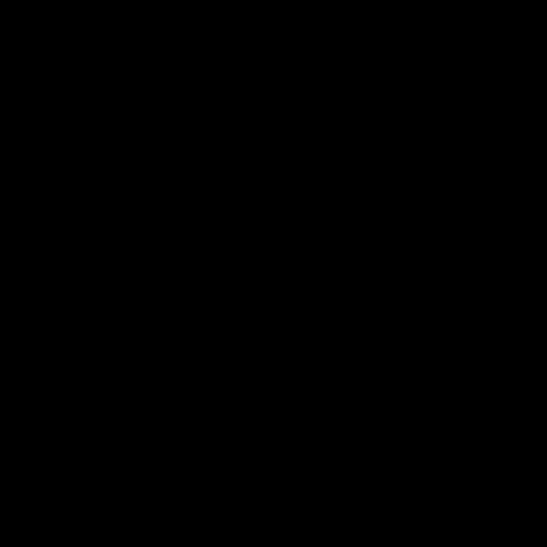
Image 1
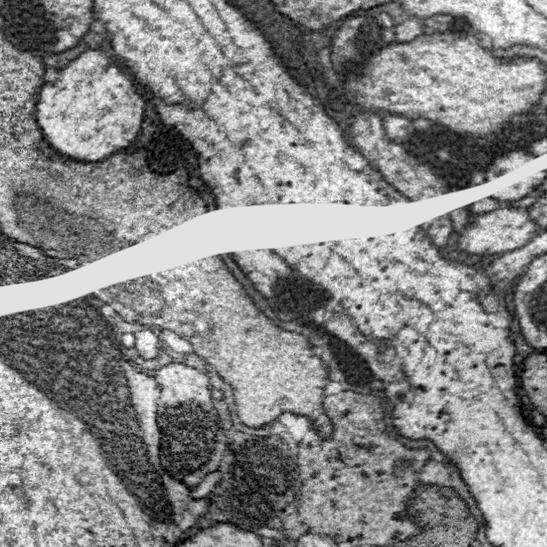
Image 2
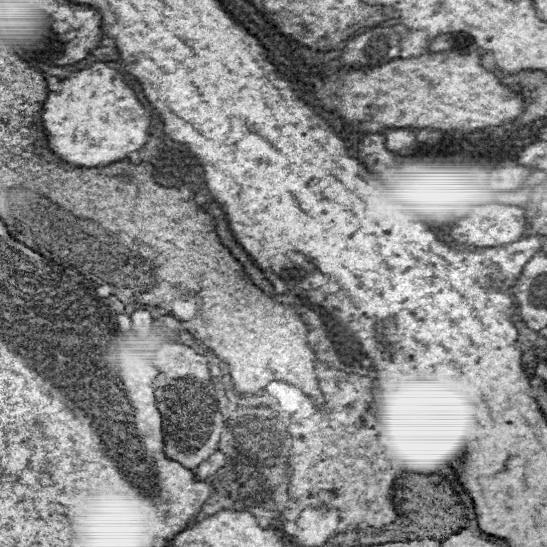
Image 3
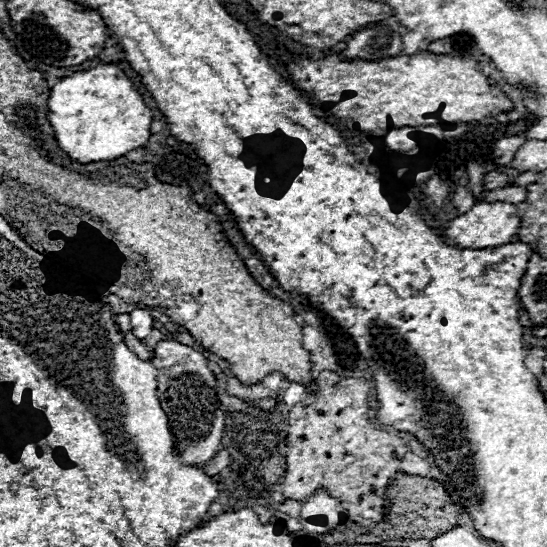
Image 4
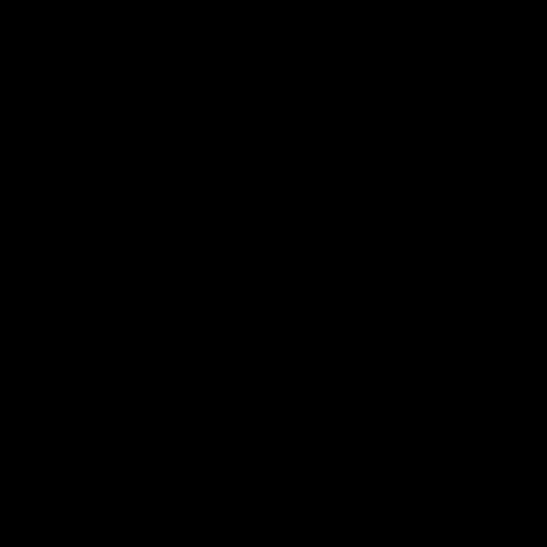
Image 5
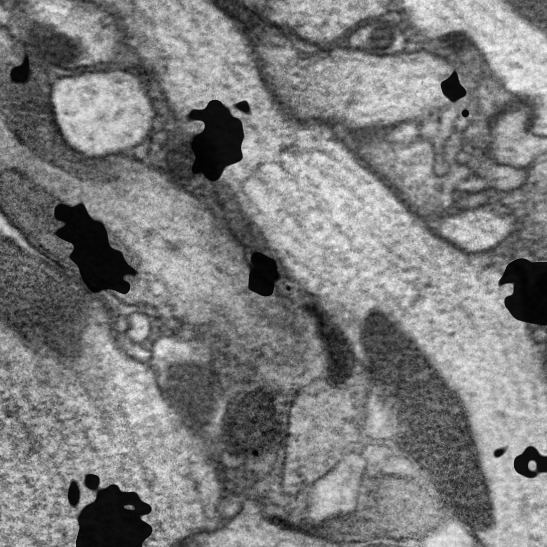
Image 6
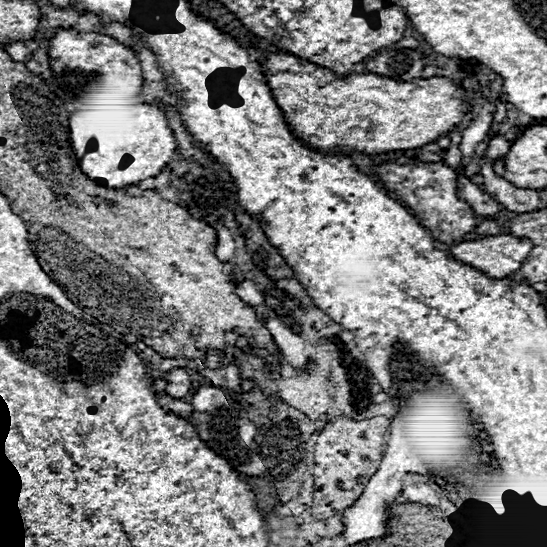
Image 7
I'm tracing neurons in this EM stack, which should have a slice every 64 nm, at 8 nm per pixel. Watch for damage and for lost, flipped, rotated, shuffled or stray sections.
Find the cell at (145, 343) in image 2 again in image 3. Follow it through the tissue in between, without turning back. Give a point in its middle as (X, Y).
(142, 322)

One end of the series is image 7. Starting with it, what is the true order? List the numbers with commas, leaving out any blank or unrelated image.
7, 6, 4, 3, 2

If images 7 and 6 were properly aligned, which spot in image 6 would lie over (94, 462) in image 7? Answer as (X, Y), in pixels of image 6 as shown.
(52, 406)

